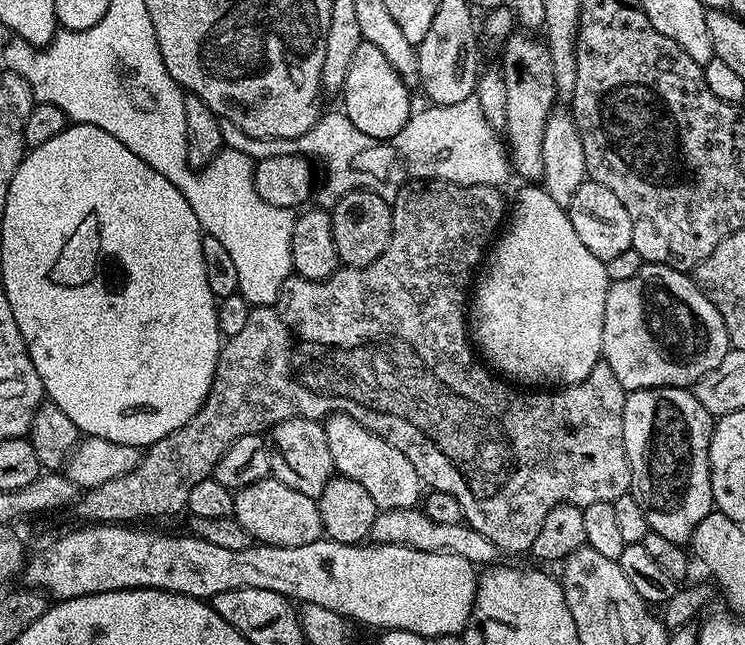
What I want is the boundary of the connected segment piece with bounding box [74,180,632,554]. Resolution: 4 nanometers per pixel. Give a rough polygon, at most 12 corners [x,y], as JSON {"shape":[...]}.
{"shape":[[416,182],[293,274],[81,521],[172,516],[238,438],[344,412],[527,553],[629,495],[603,362],[521,390],[466,305],[503,191]]}

